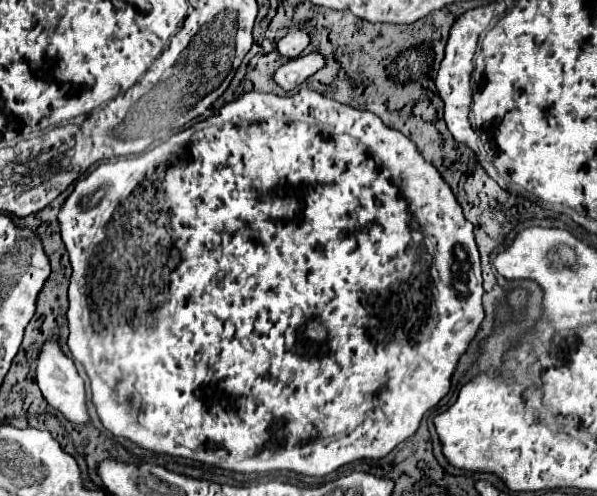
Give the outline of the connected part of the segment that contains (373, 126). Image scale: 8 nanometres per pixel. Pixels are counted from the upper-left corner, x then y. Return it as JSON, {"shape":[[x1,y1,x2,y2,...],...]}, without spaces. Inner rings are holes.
{"shape":[[301,89,301,91,297,91,297,93,293,93,293,95,285,95,285,97,279,97,279,95,271,95,271,93,259,93,259,91,249,91,249,93,245,93,245,95,243,95,243,97,239,97,239,99,235,99,235,101,231,101,231,103,227,103,227,105,223,105,223,107,221,107,221,111,219,111,219,113,217,113,217,115,211,115,211,117,207,117,207,119,205,119,205,121,199,121,199,123,195,123,195,125,193,125,193,127,189,127,189,129,185,129,185,131,179,131,179,133,175,133,175,135,173,135,173,137,169,137,169,139,167,139,167,141,163,141,163,143,157,143,157,145,155,145,155,147,151,147,151,149,147,149,147,151,145,151,145,153,141,153,141,155,137,155,137,157,121,157,121,159,115,159,115,161,107,161,107,163,101,163,101,165,99,165,99,167,97,167,97,169,93,169,93,171,91,171,91,173,89,173,89,175,87,175,87,177,83,177,83,179,79,179,79,181,77,181,77,183,75,183,75,187,73,187,73,191,71,191,71,195,69,195,69,197,67,197,67,199,65,199,65,203,63,203,63,205,61,205,61,209,59,209,59,215,57,215,57,223,59,223,59,231,61,231,61,241,63,241,63,245,65,245,65,249,67,249,67,253,69,253,69,261,71,261,71,267,73,267,73,275,71,275,71,285,69,285,69,309,67,309,67,323,69,323,69,339,67,339,67,345,69,345,69,351,71,351,71,355,73,355,73,359,75,359,75,361,79,361,79,363,81,363,81,365,83,365,83,367,85,367,85,373,87,373,87,377,89,377,89,381,91,381,91,393,93,393,93,403,95,403,95,407,97,407,97,413,99,413,99,419,101,419,101,423,103,423,103,425,105,425,105,429,109,429,109,431,111,431,111,433,113,433,113,435,115,435,115,437,123,437,123,439,129,439,129,441,131,441,131,443,135,443,135,445,139,445,139,447,141,447,141,449,147,449,147,451,153,451,153,453,163,453,163,455,171,455,171,457,185,457,185,459,191,459,191,461,199,461,199,463,207,463,207,465,211,465,211,467,219,467,219,469,227,469,227,471,235,471,235,473,267,473,267,471,295,471,295,473,301,473,301,475,309,475,309,477,323,477,323,475,327,475,327,473,333,473,333,471,335,471,335,469,339,469,339,467,343,467,343,465,347,465,347,463,353,463,353,461,359,461,359,459,381,459,381,457,385,457,385,455,387,455,387,453,391,453,391,451,393,451,393,449,395,449,395,447,397,447,397,445,399,445,399,443,401,443,401,441,405,441,405,439,409,439,409,437,411,437,411,435,415,435,415,431,417,431,417,429,419,429,419,423,421,423,421,419,423,419,423,415,425,415,425,413,427,413,427,411,429,411,429,409,431,409,431,407,435,407,435,405,437,405,437,403,439,403,439,401,441,401,441,399,443,399,443,397,445,397,445,395,447,395,447,393,449,393,449,389,451,389,451,375,453,375,453,371,455,371,455,367,457,367,457,363,459,363,459,359,461,359,461,355,463,355,463,353,465,353,465,351,467,351,467,349,469,349,469,343,471,343,471,341,473,341,473,337,475,337,475,335,477,335,477,331,479,331,479,325,481,325,481,323,483,323,483,317,485,317,485,315,483,315,483,305,481,305,481,297,483,297,483,285,481,285,481,283,483,283,483,281,481,281,481,263,479,263,479,251,477,251,477,243,475,243,475,237,473,237,473,225,471,225,471,223,469,223,469,221,467,221,467,219,465,219,465,217,463,217,463,213,461,213,461,207,459,207,459,203,457,203,457,201,455,201,455,197,453,197,453,193,451,193,451,189,449,189,449,185,447,185,447,183,445,183,445,181,443,181,443,179,441,179,441,175,439,175,439,171,437,171,437,169,435,169,435,167,433,167,433,165,431,165,431,163,427,163,427,161,425,161,425,159,423,159,423,157,421,157,421,153,419,153,419,151,417,151,417,149,415,149,415,145,413,145,413,143,411,143,411,141,409,141,409,139,407,139,407,137,405,137,405,135,403,135,403,133,399,133,399,131,395,131,395,129,389,129,389,127,387,127,387,125,383,125,383,123,381,123,381,119,379,119,379,117,377,117,377,115,373,115,373,113,369,113,369,111,361,111,361,109,353,109,353,107,349,107,349,105,343,105,343,103,337,103,337,101,333,101,333,99,327,99,327,97,325,97,325,95,321,95,321,93,317,93,317,91,313,91,313,89],[127,253,141,253,141,255,155,255,155,253,159,253,159,255,163,255,163,257,161,257,161,259,159,259,159,263,157,263,157,265,153,265,153,267,151,267,151,269,153,269,153,271,147,271,147,265,143,265,143,267,139,267,139,269,135,269,135,267,131,267,131,265,129,265,129,261,127,261],[145,271,147,271,147,273,151,273,151,277,149,277,149,281,151,281,151,283,149,283,149,287,151,287,151,289,155,289,155,301,153,301,153,299,147,299,147,301,145,301,145,299,143,299,143,297,139,297,139,299,141,299,141,301,137,301,137,299,135,299,135,297,131,297,131,295,129,295,129,287,133,287,133,285,135,285,135,283,139,283,139,281,137,281,137,277,139,277,139,279,143,279,143,281,145,281],[413,339,415,339,415,345,413,345,413,351,411,351,411,347,409,347,409,349,407,349,407,347,405,347,405,343,409,343,409,345,411,345,411,341,413,341],[309,341,325,341,325,343,327,343,327,351,321,351,321,353,319,353,319,355,317,355,317,353,311,353,311,351,313,351,313,349,311,349,311,343,309,343]]}

